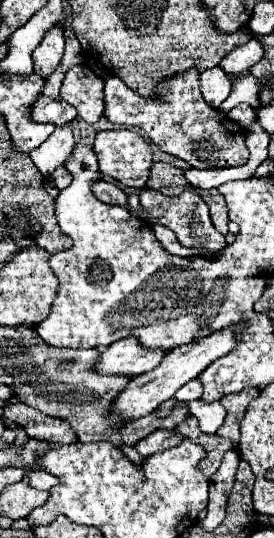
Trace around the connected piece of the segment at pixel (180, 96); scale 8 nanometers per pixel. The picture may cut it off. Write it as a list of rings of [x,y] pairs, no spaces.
[[[186,71],[184,75],[172,77],[168,83],[160,83],[160,97],[144,99],[124,85],[118,77],[108,77],[104,87],[104,117],[110,123],[140,127],[150,141],[162,151],[184,159],[196,169],[220,169],[236,167],[248,161],[248,149],[244,143],[244,129],[238,127],[224,113],[212,109],[200,93],[200,73]]]

